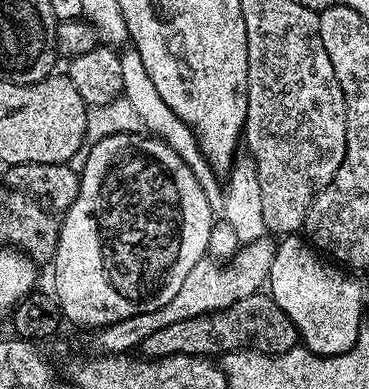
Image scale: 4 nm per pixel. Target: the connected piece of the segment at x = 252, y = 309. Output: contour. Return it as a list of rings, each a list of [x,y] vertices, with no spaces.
[[[249,294],[228,308],[217,312],[207,312],[170,326],[162,326],[146,338],[142,346],[145,357],[157,356],[202,356],[216,358],[226,352],[237,352],[240,348],[252,348],[255,352],[265,352],[271,356],[282,354],[297,347],[298,333],[294,322],[272,301],[271,295]]]

